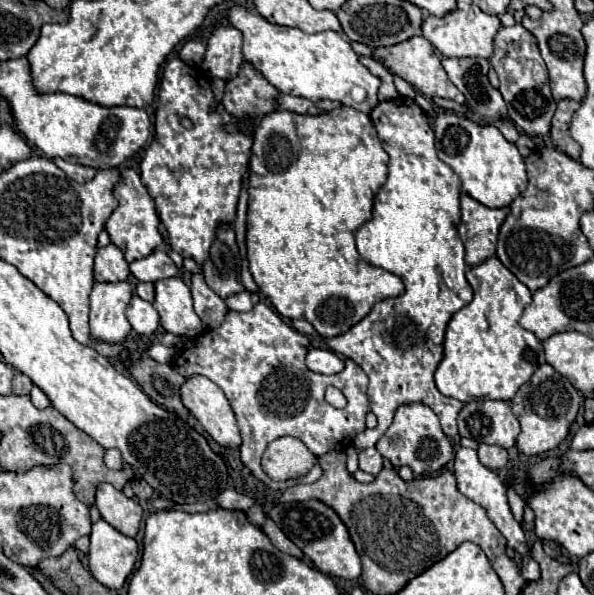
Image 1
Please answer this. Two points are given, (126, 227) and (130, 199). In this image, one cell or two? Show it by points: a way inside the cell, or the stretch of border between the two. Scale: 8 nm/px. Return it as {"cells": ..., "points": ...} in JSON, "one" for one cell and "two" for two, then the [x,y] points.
{"cells":"one","points":[[128,213]]}

